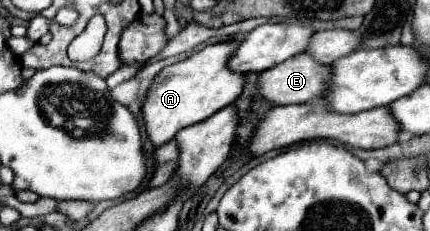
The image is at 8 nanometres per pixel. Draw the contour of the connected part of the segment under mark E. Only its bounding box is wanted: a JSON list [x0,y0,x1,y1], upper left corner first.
[258,52,328,106]

